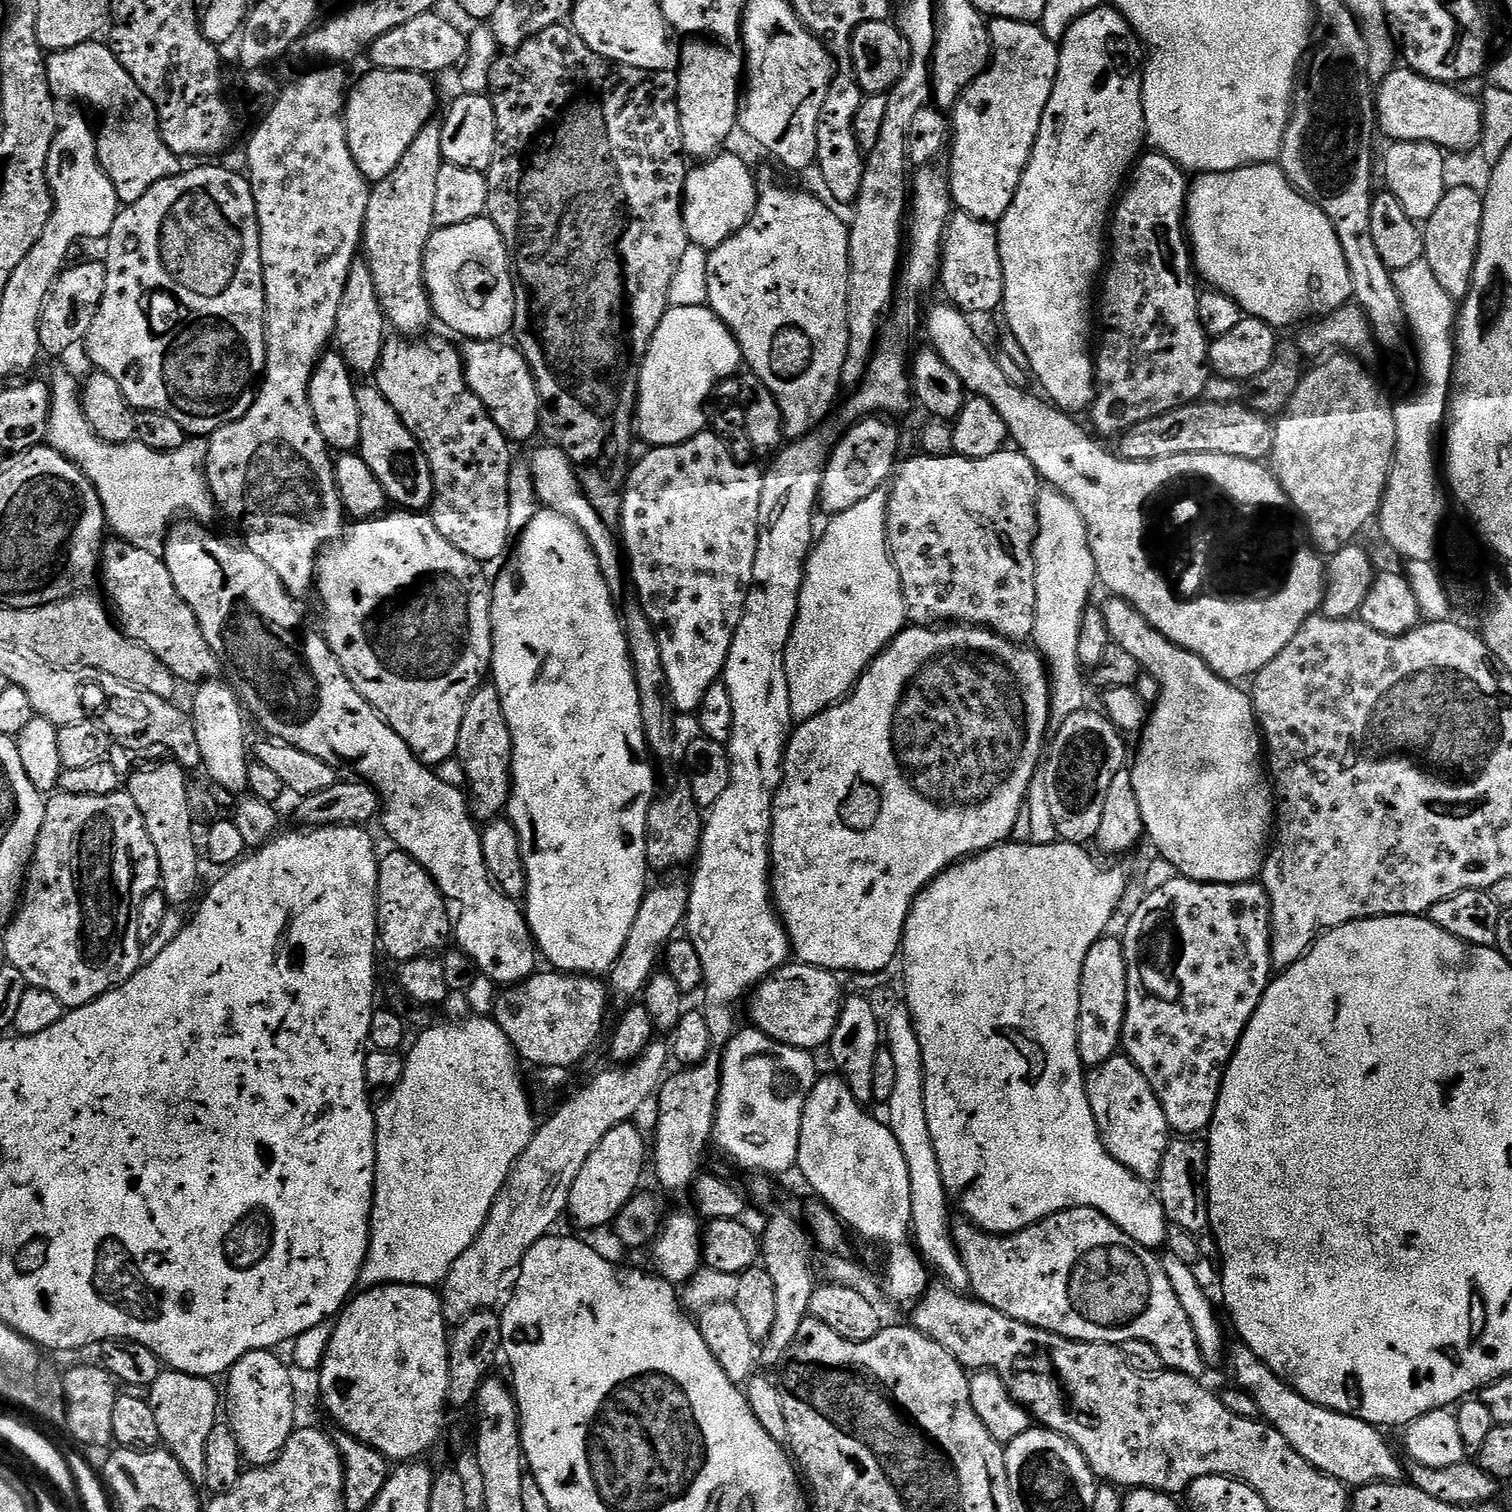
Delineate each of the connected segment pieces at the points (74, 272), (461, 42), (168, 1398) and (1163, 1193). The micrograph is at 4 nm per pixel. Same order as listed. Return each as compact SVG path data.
M99 259L84 260L81 264L69 263L52 284L52 291L44 301L39 320L41 351L45 355L58 356L74 346L79 347L93 325L102 294L106 294L106 270Z
M433 10L426 14L418 14L418 18L406 22L402 26L394 26L394 30L378 37L370 49L370 55L372 55L371 67L385 72L437 74L436 72L444 72L447 68L454 67L456 63L459 65L468 55L468 36L458 25L451 24L446 17L439 16L438 13L439 11Z
M164 1370L152 1387L147 1389L146 1399L150 1410L154 1410L154 1419L158 1422L158 1434L163 1447L171 1452L174 1458L186 1470L193 1481L203 1481L206 1470L206 1438L218 1422L216 1411L221 1411L222 1396L216 1393L211 1379L202 1376L191 1376L185 1372Z
M1194 1138L1173 1139L1163 1155L1158 1177L1160 1205L1175 1227L1193 1234L1209 1231L1208 1223L1208 1149L1207 1145Z

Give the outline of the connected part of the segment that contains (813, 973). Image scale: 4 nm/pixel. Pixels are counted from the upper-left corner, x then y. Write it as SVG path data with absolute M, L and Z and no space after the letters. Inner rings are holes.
M799 962L785 964L761 980L747 997L751 1027L786 1046L823 1049L831 1040L840 1017L840 980L837 973L826 968Z

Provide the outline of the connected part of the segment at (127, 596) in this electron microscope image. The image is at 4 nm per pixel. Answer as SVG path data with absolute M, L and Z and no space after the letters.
M112 538L105 543L104 551L100 553L98 576L101 581L104 579L103 595L114 609L114 620L120 631L134 642L146 646L146 650L150 650L150 654L154 654L154 658L158 658L158 662L162 662L162 666L166 666L170 674L176 676L177 681L184 683L185 680L186 683L192 684L191 686L196 686L219 677L216 676L218 674L221 675L220 659L214 654L214 650L210 650L202 634L202 626L198 626L200 616L197 609L193 608L189 601L184 600L182 594L178 594L174 586L174 578L170 578L170 570L166 566L163 555L142 550L119 538Z

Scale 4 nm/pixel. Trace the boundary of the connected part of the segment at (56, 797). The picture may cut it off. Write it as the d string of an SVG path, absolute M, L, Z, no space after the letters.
M127 791L111 792L105 796L79 796L78 794L52 794L47 797L42 818L42 830L36 843L36 853L32 855L32 862L26 877L22 899L10 921L3 929L4 932L4 956L9 965L26 978L29 988L38 990L50 990L58 1002L62 1002L65 1009L81 1008L90 1002L97 1000L102 994L106 994L111 988L116 988L122 982L126 982L140 969L140 949L142 947L138 938L138 918L136 911L140 905L140 897L157 891L160 887L160 863L158 862L158 850L154 850L154 842L150 842L150 834L146 830L146 822L134 806L134 798L128 796Z

